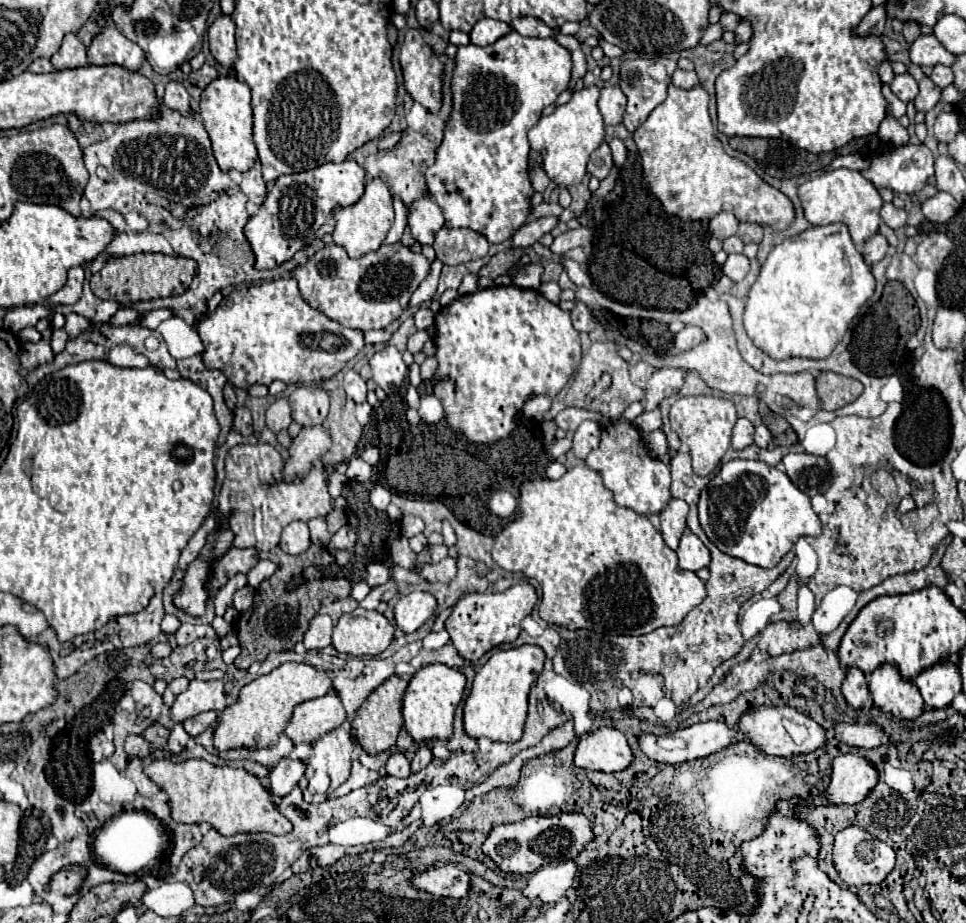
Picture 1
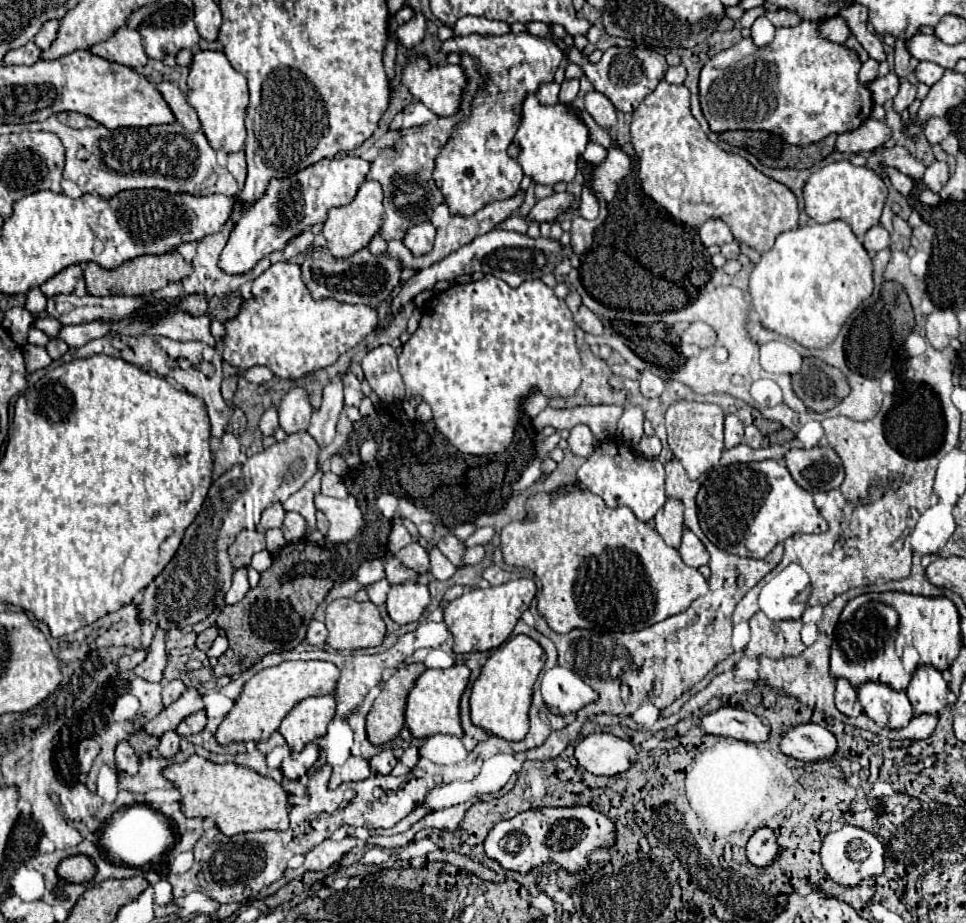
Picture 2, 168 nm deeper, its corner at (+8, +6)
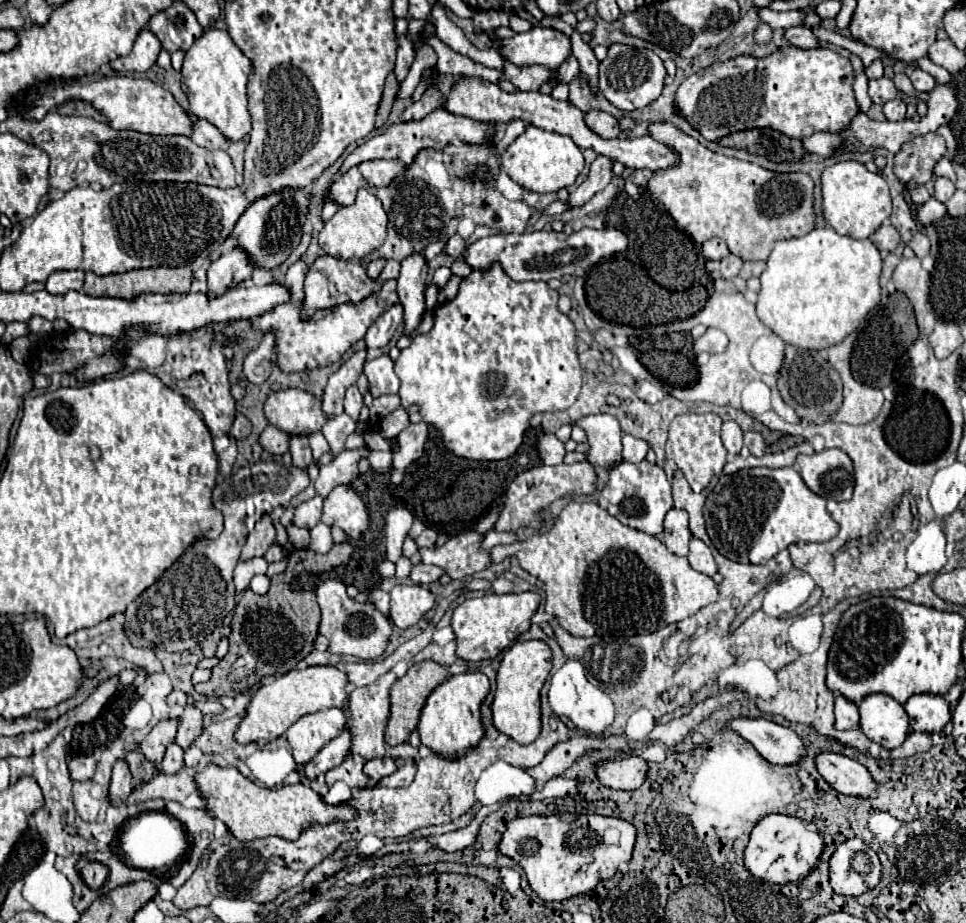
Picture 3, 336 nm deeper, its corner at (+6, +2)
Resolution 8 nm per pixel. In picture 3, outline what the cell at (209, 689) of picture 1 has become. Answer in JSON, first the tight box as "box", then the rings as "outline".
{"box":[139,720,177,766],"outline":[[[163,720],[159,722],[147,736],[145,740],[139,744],[139,752],[153,762],[155,766],[163,760],[167,746],[175,740],[175,732],[177,732],[177,720]]]}

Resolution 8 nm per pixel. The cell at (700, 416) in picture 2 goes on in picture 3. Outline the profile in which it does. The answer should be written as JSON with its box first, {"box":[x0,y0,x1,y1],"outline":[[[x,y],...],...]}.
{"box":[665,414,727,492],"outline":[[[681,414],[669,426],[669,438],[665,444],[665,458],[673,460],[685,474],[691,488],[701,492],[713,476],[719,476],[725,466],[727,450],[721,442],[721,418],[717,414]]]}

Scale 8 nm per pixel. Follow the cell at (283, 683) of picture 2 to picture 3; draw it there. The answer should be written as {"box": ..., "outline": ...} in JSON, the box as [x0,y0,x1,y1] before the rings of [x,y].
{"box":[235,666,347,744],"outline":[[[307,666],[303,670],[291,670],[273,682],[257,688],[253,700],[247,706],[247,714],[235,734],[239,744],[269,742],[287,732],[287,728],[305,714],[313,714],[327,708],[343,708],[347,702],[347,674],[335,666]]]}

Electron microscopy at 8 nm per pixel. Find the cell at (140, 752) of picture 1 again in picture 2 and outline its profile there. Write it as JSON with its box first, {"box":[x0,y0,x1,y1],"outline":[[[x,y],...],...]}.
{"box":[115,740,139,774],"outline":[[[123,740],[117,744],[117,750],[115,750],[115,762],[117,762],[117,772],[127,772],[127,774],[137,774],[139,770],[139,758],[133,750],[133,746]]]}

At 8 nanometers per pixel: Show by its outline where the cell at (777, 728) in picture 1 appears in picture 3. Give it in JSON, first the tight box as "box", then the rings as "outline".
{"box":[815,752,877,798],"outline":[[[821,752],[815,762],[819,774],[827,780],[827,784],[831,784],[837,792],[845,796],[869,798],[877,790],[877,782],[869,774],[869,770],[849,756]]]}

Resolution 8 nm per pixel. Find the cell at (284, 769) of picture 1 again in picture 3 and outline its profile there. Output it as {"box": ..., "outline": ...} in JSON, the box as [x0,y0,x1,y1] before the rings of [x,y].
{"box":[301,728,351,778],"outline":[[[345,728],[341,732],[341,736],[337,736],[335,740],[331,740],[311,762],[307,762],[301,772],[307,776],[307,778],[317,778],[319,774],[325,774],[329,770],[333,770],[335,766],[339,766],[347,756],[349,756],[349,746],[351,746],[351,734],[349,730]]]}

